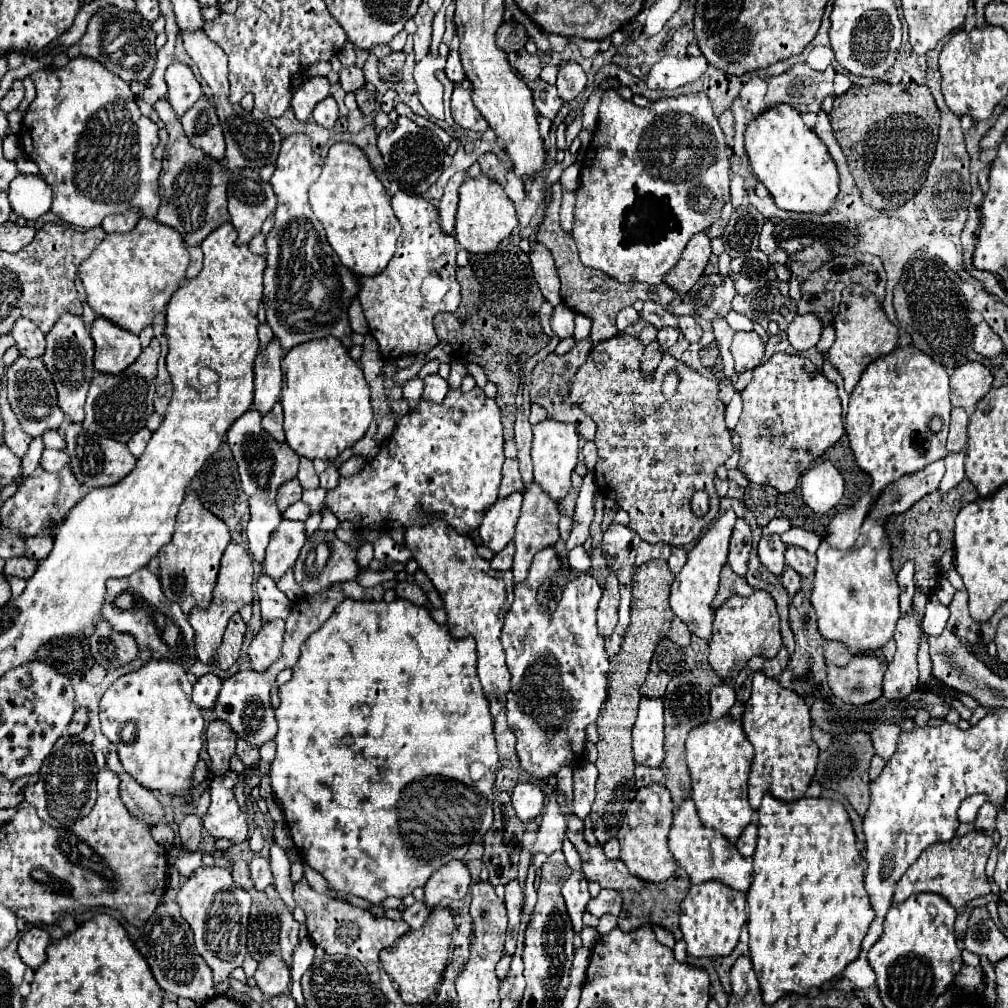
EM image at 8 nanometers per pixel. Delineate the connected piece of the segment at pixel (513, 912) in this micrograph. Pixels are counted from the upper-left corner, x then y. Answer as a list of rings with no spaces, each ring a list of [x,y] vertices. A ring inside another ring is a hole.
[[[509,881],[505,885],[505,907],[507,907],[507,941],[505,941],[505,953],[513,955],[515,953],[515,943],[517,943],[517,929],[519,929],[519,917],[521,917],[521,907],[523,907],[523,889],[519,881]]]

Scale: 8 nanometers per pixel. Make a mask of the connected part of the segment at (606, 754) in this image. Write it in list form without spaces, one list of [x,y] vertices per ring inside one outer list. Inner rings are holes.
[[[649,561],[641,565],[633,575],[633,599],[631,599],[631,625],[625,633],[623,647],[617,653],[617,659],[611,661],[609,671],[609,683],[607,683],[607,699],[601,707],[601,713],[597,717],[597,751],[599,757],[595,761],[599,769],[597,779],[597,797],[593,801],[591,809],[591,821],[593,821],[593,833],[599,841],[599,845],[605,845],[609,839],[617,837],[617,831],[623,823],[623,815],[633,801],[633,795],[637,793],[635,779],[633,779],[633,749],[631,749],[631,727],[637,717],[637,705],[639,705],[639,689],[647,677],[651,657],[655,653],[657,643],[667,637],[673,611],[669,609],[669,589],[675,575],[669,571],[667,561]]]

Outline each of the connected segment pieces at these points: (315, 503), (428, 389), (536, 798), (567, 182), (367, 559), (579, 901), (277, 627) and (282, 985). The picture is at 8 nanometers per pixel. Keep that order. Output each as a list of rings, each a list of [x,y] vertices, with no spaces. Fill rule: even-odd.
[[[323,487],[303,491],[303,501],[305,501],[307,505],[311,505],[313,511],[319,511],[319,509],[323,509],[323,505],[325,505],[325,493],[327,493],[327,491],[325,491]]]
[[[429,375],[423,379],[425,381],[425,389],[423,389],[423,399],[425,401],[433,401],[433,403],[441,403],[445,393],[447,393],[447,381],[439,375]]]
[[[519,783],[511,795],[513,809],[521,821],[533,821],[543,809],[543,801],[545,795],[535,783]]]
[[[577,163],[569,165],[569,167],[563,171],[563,175],[561,175],[561,185],[563,185],[563,189],[577,189],[577,185],[579,185],[579,165],[577,165]]]
[[[363,543],[361,549],[359,549],[359,553],[357,553],[357,565],[361,569],[365,569],[371,561],[373,561],[373,545],[371,543]]]
[[[573,873],[573,877],[567,879],[561,887],[561,895],[565,899],[567,913],[571,917],[575,933],[581,933],[581,929],[583,929],[581,919],[583,919],[583,913],[585,913],[585,907],[587,907],[589,899],[591,899],[587,885],[589,885],[587,879],[583,879],[579,873]]]
[[[275,619],[263,625],[263,629],[253,637],[249,645],[249,659],[255,671],[265,671],[281,655],[281,643],[285,633],[285,621]]]
[[[267,955],[259,963],[259,967],[257,967],[253,977],[257,981],[257,987],[269,997],[275,997],[279,993],[289,991],[291,973],[289,973],[287,963],[279,955]]]

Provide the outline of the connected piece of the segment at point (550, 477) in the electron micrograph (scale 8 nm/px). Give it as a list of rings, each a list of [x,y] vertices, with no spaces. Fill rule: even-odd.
[[[545,419],[533,427],[533,447],[531,447],[531,457],[533,457],[533,477],[535,483],[539,483],[551,499],[559,501],[563,499],[569,489],[571,489],[571,473],[577,465],[577,447],[579,435],[573,427],[573,423],[553,423],[553,419]]]

